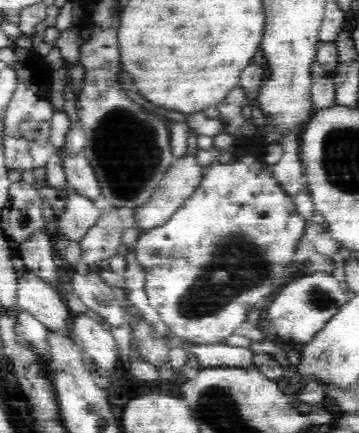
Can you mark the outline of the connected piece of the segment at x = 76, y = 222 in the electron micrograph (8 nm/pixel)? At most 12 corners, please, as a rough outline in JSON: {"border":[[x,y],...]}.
{"border":[[70,192],[55,234],[80,243],[100,217],[92,200]]}

